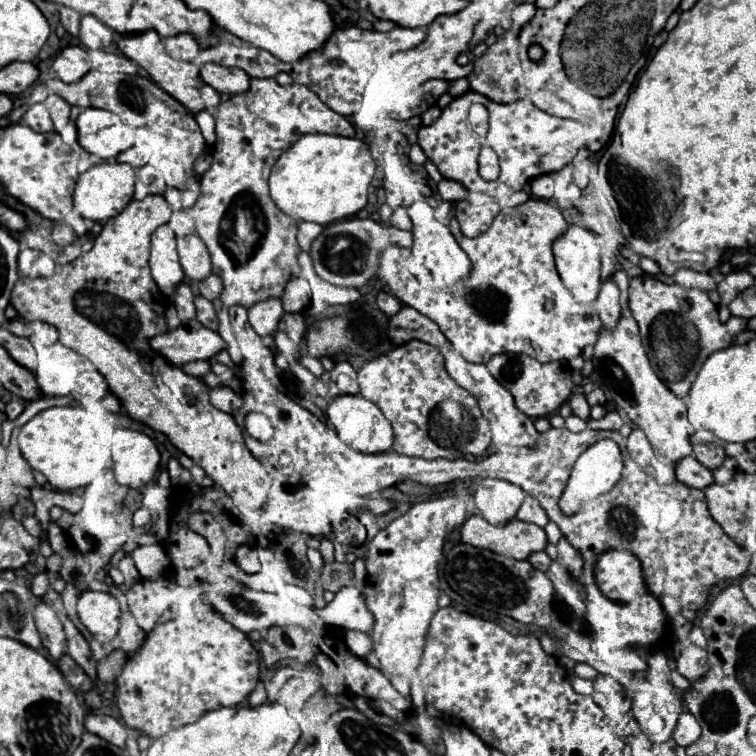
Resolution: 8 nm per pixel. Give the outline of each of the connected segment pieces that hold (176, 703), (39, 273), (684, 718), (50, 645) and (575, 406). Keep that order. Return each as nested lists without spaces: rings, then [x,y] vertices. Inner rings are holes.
[[[171,582],[170,591],[172,594],[170,610],[166,610],[158,618],[156,628],[148,632],[144,644],[128,656],[122,672],[116,678],[118,684],[116,706],[120,710],[124,724],[128,728],[140,730],[150,738],[160,738],[172,728],[194,722],[206,710],[212,710],[216,706],[236,706],[252,692],[252,688],[260,680],[258,654],[252,648],[250,640],[240,630],[224,622],[207,604],[200,604],[200,602],[192,604],[188,598],[188,586]]]
[[[22,248],[20,274],[30,276],[30,278],[48,278],[48,276],[56,274],[56,262],[42,250]]]
[[[682,712],[678,718],[678,724],[672,732],[672,738],[680,746],[688,746],[688,744],[696,742],[700,738],[700,722],[690,712]]]
[[[38,602],[32,610],[32,618],[42,634],[44,646],[50,650],[50,654],[54,658],[58,658],[60,654],[66,652],[66,638],[64,638],[64,628],[62,622],[58,618],[58,614],[52,610],[52,606],[48,606],[46,602]]]
[[[572,394],[570,400],[568,400],[568,404],[570,404],[570,408],[572,408],[572,412],[574,412],[576,416],[580,416],[580,418],[584,418],[584,420],[590,418],[590,416],[588,416],[590,406],[588,406],[584,394]]]

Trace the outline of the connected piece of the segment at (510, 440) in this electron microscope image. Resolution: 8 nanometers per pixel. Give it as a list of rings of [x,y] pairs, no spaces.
[[[452,350],[452,352],[448,352],[448,356],[444,356],[444,370],[448,372],[448,376],[458,386],[462,386],[464,390],[468,390],[470,394],[474,394],[478,398],[480,408],[482,408],[482,414],[490,422],[492,442],[494,442],[494,448],[496,450],[504,450],[506,446],[532,446],[536,442],[538,432],[534,430],[532,418],[528,418],[520,410],[516,410],[514,400],[512,400],[512,394],[500,382],[496,382],[496,378],[488,372],[488,368],[484,364],[466,362],[460,354],[456,354]]]

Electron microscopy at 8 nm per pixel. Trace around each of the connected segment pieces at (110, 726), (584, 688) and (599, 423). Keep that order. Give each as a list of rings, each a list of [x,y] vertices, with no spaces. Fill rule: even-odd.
[[[88,716],[86,728],[90,732],[98,734],[100,738],[104,738],[106,742],[118,746],[120,750],[126,750],[128,732],[126,732],[126,726],[120,720],[112,718],[112,716]]]
[[[570,676],[570,682],[572,682],[572,688],[578,694],[594,694],[594,682],[592,680],[584,680],[584,678],[578,678],[578,676]]]
[[[616,410],[608,412],[604,418],[600,420],[590,420],[590,426],[592,428],[602,428],[602,430],[620,430],[624,424],[624,420],[620,418],[620,414]]]

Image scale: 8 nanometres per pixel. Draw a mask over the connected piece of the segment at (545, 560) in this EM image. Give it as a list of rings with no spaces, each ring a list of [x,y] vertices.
[[[536,550],[536,552],[532,552],[526,560],[528,560],[532,566],[540,568],[540,570],[546,570],[548,564],[550,564],[550,556],[548,556],[544,550]]]

